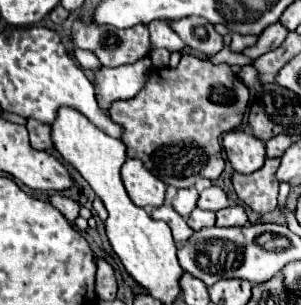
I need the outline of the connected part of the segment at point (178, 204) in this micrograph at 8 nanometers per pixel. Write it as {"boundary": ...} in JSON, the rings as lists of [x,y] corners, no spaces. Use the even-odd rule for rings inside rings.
{"boundary":[[[192,186],[192,188],[184,188],[184,190],[178,190],[176,198],[172,200],[172,206],[178,214],[182,214],[184,218],[190,216],[190,212],[196,208],[196,200],[198,200],[198,190]]]}

